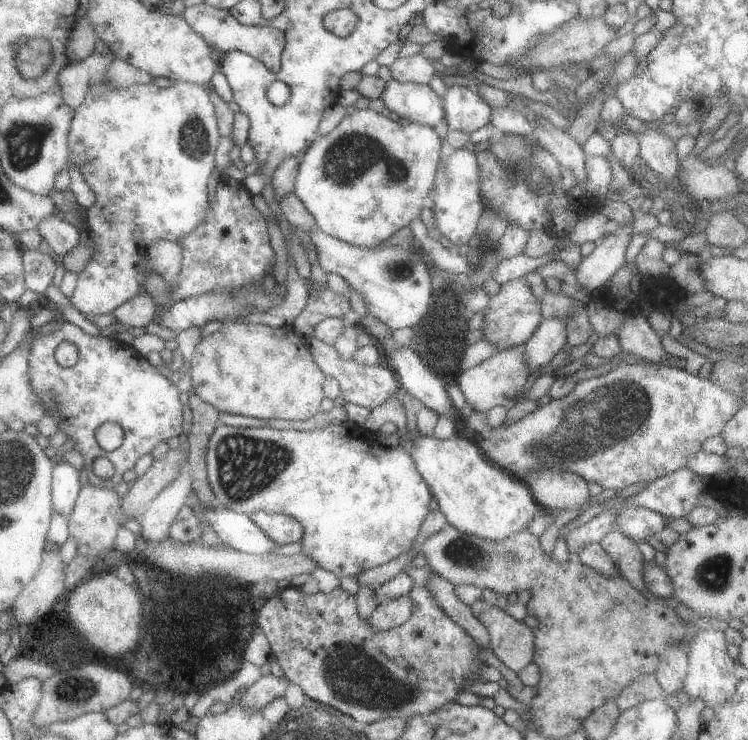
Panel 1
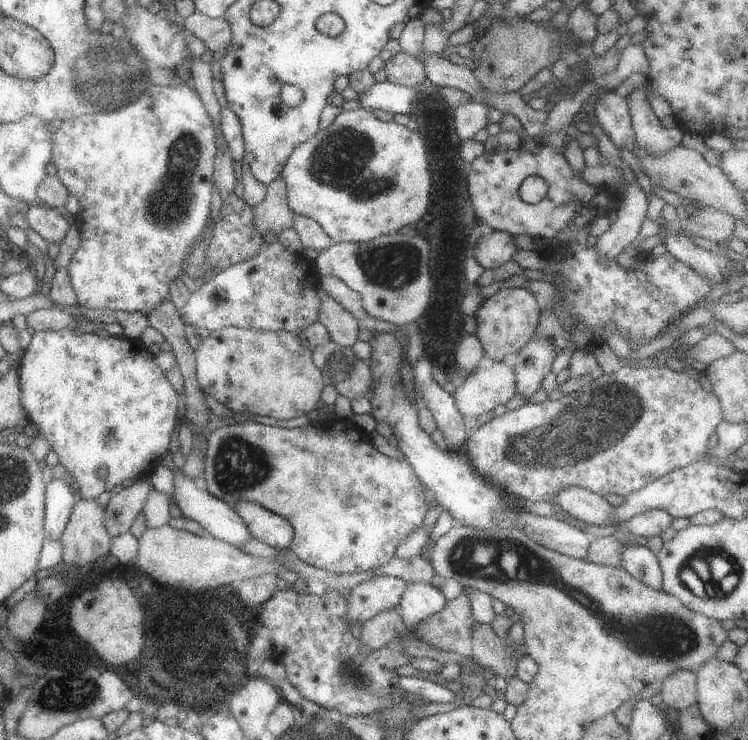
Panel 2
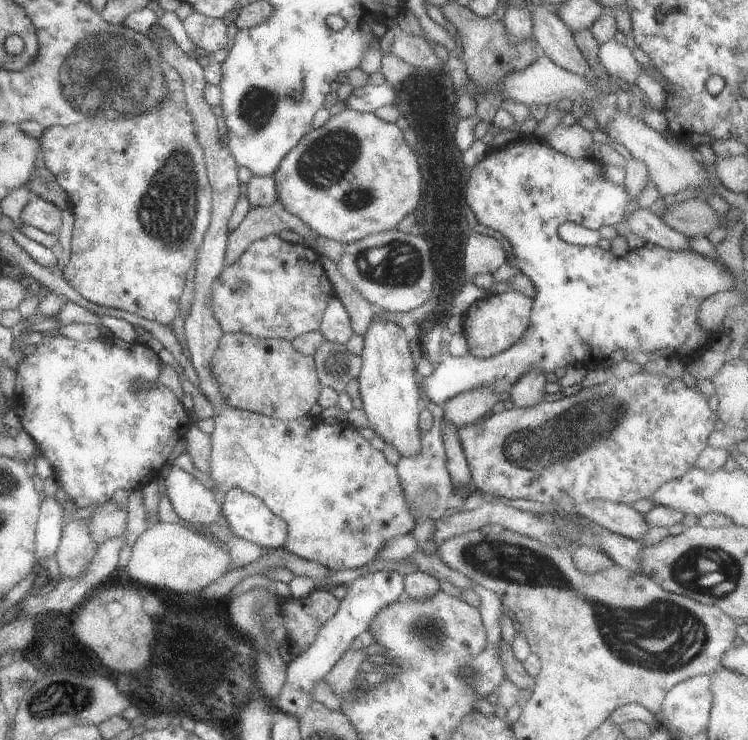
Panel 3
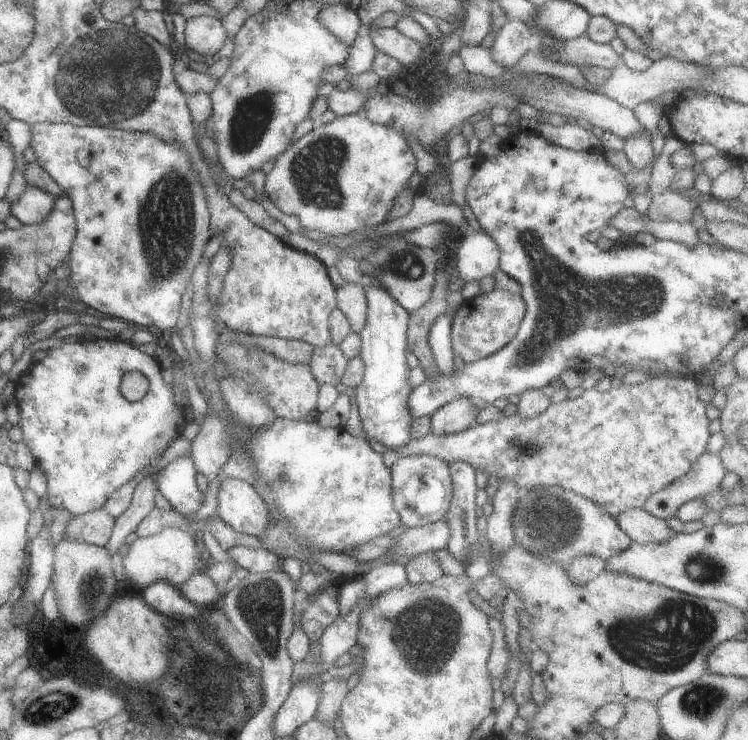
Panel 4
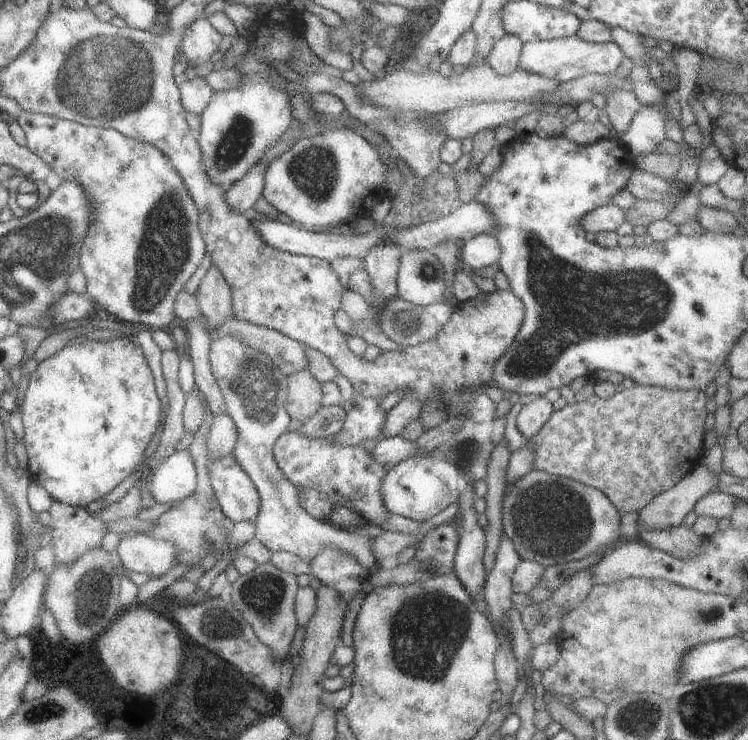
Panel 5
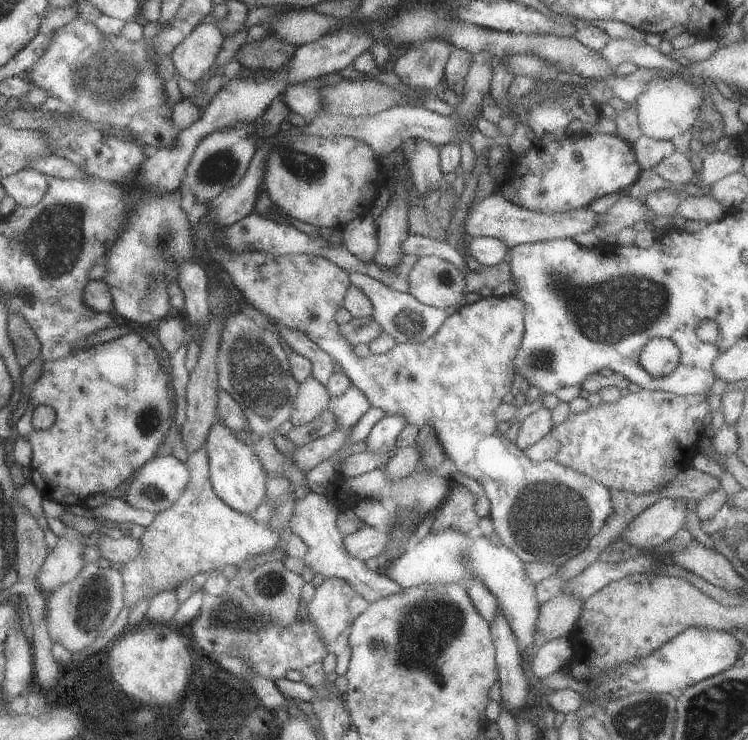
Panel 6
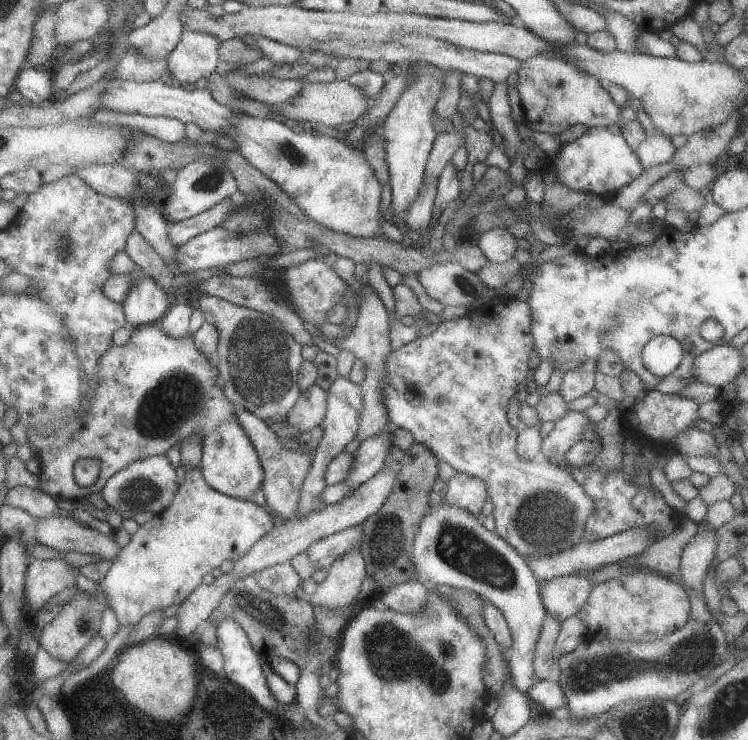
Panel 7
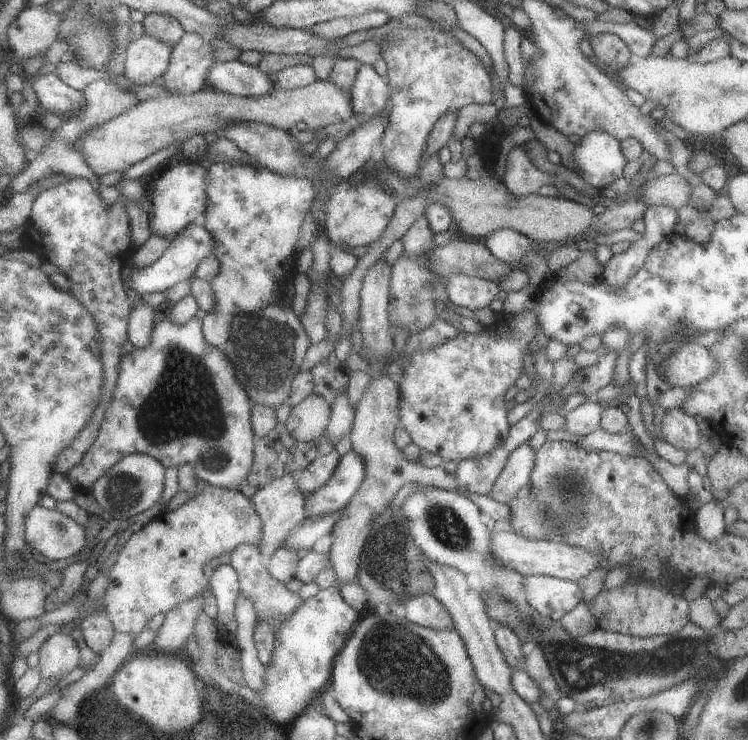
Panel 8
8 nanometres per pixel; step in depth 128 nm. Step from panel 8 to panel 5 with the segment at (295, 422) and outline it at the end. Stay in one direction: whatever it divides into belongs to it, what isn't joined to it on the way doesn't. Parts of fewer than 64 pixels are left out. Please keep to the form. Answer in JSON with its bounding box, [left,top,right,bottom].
[285,369,322,422]

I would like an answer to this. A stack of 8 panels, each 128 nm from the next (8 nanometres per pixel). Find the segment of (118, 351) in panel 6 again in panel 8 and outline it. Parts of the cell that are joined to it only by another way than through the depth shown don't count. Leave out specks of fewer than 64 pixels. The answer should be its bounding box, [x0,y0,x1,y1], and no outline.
[63,317,255,492]

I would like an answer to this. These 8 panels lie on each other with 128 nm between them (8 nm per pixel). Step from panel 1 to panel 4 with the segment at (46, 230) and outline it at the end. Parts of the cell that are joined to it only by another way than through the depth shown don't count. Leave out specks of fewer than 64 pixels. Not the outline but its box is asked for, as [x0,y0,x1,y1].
[10,185,54,224]

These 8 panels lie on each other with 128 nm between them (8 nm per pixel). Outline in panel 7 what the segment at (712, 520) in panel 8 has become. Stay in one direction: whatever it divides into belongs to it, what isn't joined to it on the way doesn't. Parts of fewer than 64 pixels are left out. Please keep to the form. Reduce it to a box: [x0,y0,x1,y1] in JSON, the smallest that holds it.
[556,523,730,719]

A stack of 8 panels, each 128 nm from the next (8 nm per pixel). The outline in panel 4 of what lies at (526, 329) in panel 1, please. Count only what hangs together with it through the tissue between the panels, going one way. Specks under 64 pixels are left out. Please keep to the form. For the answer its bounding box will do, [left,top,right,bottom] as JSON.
[449,288,525,363]

